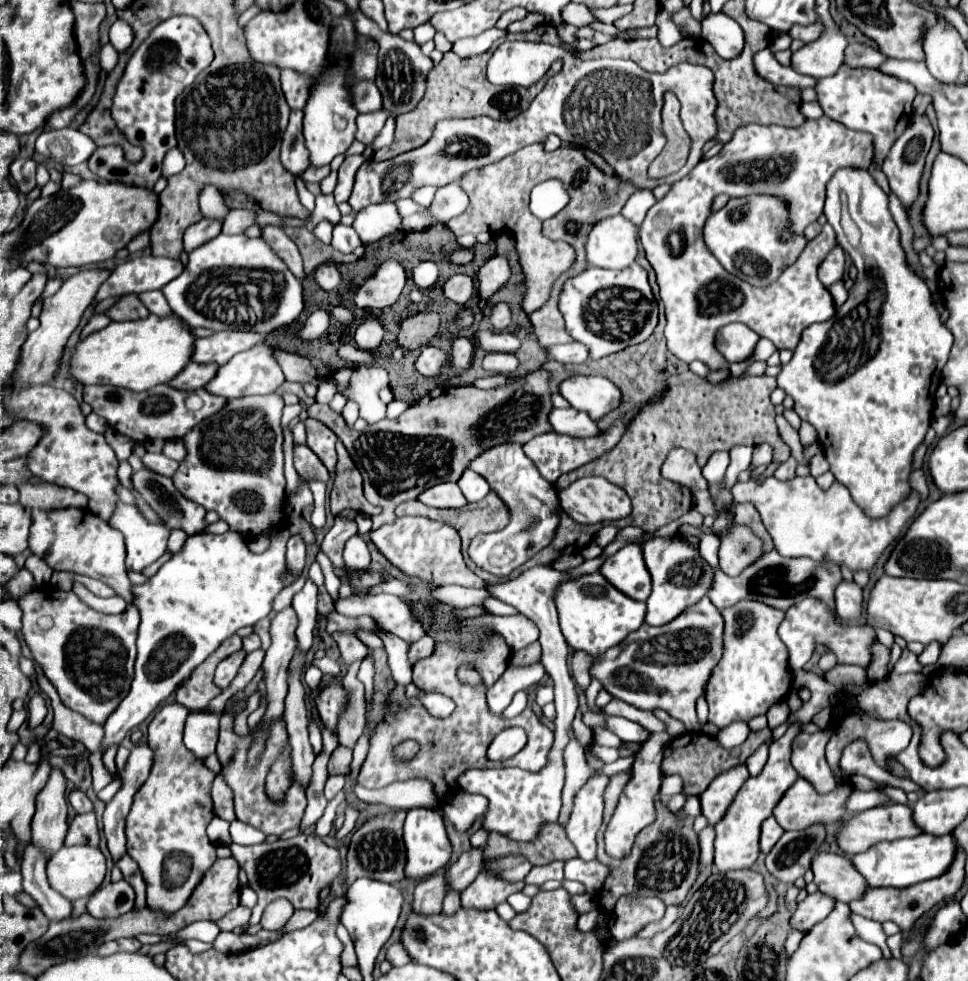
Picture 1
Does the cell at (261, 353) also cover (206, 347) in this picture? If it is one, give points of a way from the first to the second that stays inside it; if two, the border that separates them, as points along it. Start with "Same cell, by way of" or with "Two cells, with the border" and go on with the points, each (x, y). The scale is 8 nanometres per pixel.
Two cells, with the border (219, 366), (227, 364), (236, 354), (244, 352), (244, 350), (249, 350), (250, 348), (256, 346), (256, 344), (261, 344), (263, 341), (266, 340)

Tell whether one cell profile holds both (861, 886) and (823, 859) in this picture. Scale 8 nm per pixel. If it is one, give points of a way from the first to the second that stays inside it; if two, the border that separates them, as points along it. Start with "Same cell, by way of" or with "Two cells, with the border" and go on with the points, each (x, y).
Same cell, by way of (838, 880)

